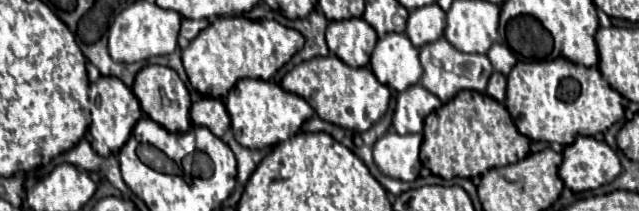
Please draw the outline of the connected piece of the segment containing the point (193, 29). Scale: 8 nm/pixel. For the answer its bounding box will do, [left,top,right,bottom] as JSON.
[181,18,209,40]

